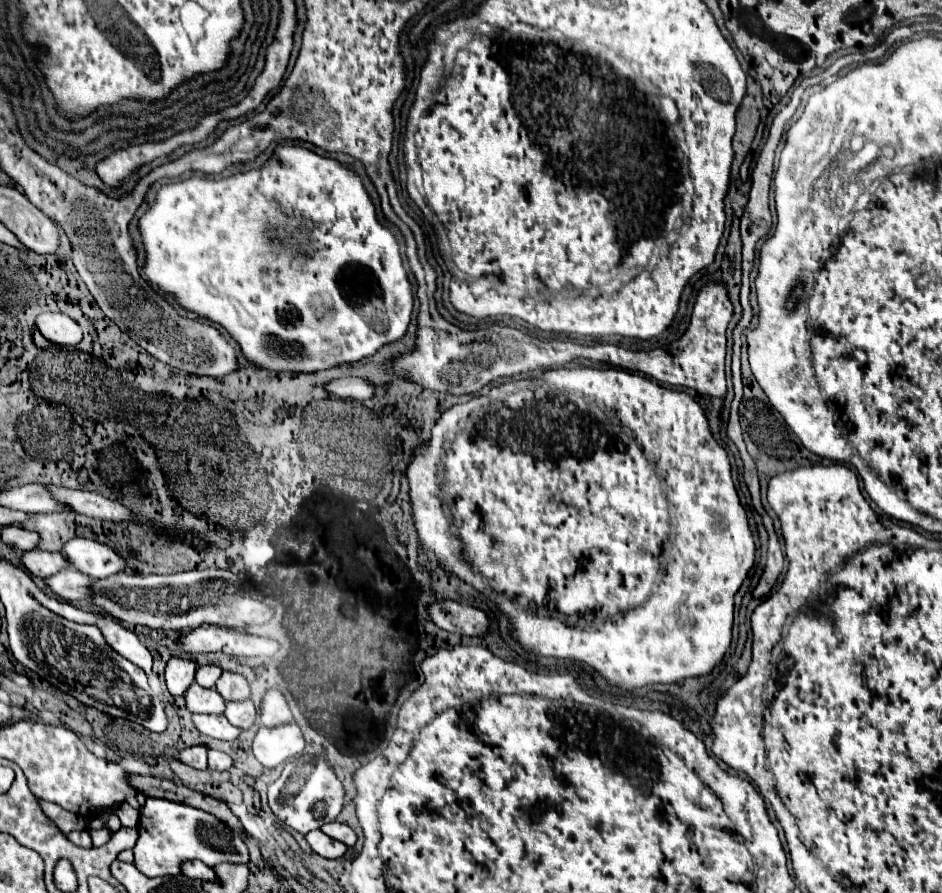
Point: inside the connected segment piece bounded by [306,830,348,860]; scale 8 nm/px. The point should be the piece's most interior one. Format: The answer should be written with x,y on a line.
323,846

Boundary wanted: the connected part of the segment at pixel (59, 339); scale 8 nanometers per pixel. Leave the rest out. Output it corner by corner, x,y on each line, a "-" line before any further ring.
58,312
38,314
36,316
36,328
40,330
40,334
46,340
50,340
58,346
74,346
82,340
80,326
72,318
58,314

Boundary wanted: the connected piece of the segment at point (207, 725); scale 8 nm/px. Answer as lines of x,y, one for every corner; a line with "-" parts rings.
192,714
192,722
198,732
216,738
216,740
236,740
240,736
238,728
232,728
224,716
206,716
206,714

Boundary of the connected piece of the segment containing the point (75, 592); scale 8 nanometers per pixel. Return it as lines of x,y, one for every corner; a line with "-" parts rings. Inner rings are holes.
72,568
52,574
50,578
44,578
44,584
52,590
54,596
66,600
66,602
78,602
80,596
84,596
84,584
88,584
90,578
80,576
80,572
72,572

